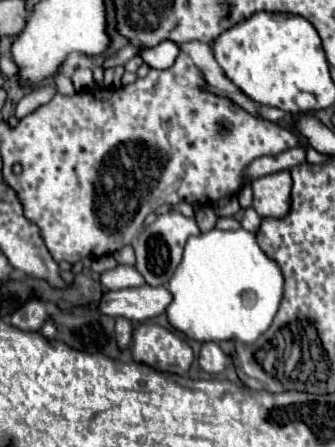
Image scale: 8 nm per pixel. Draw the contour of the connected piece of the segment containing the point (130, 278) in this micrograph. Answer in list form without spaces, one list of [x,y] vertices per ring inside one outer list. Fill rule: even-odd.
[[[116,266],[114,270],[102,272],[100,282],[106,290],[122,290],[122,288],[142,286],[144,278],[138,274],[134,266]]]

